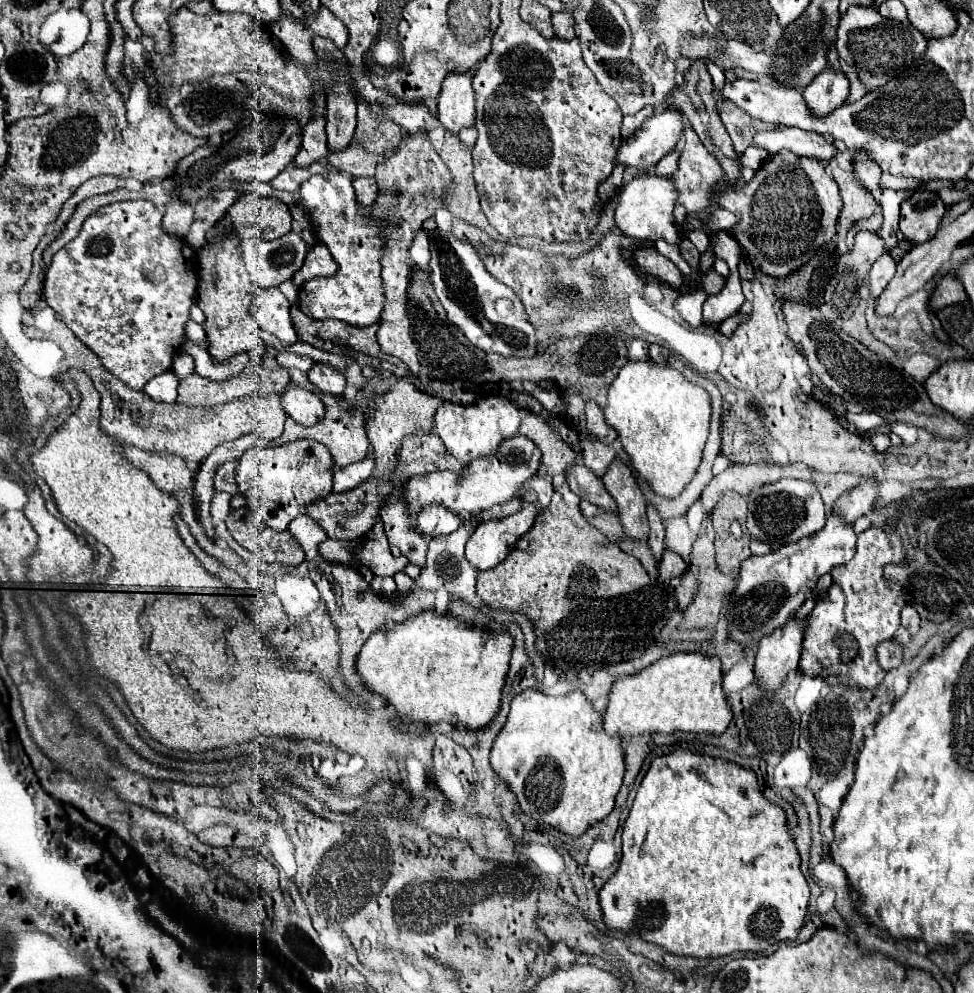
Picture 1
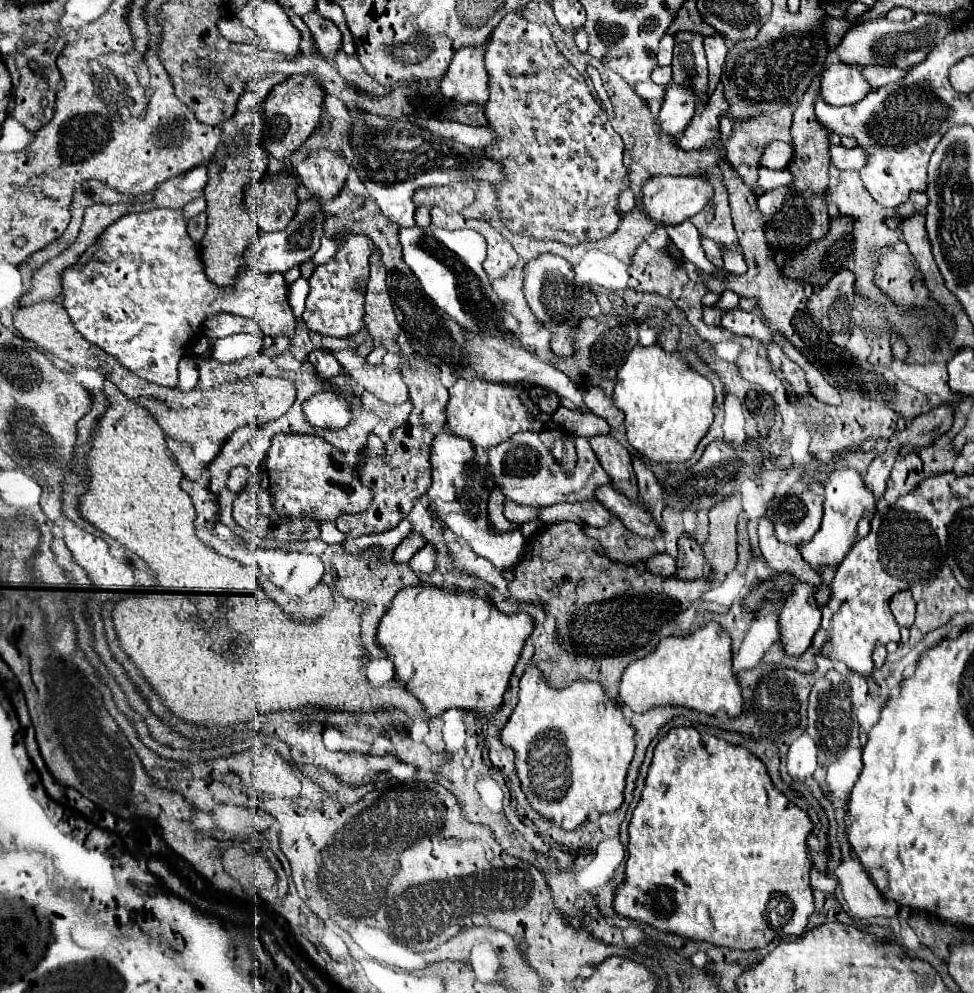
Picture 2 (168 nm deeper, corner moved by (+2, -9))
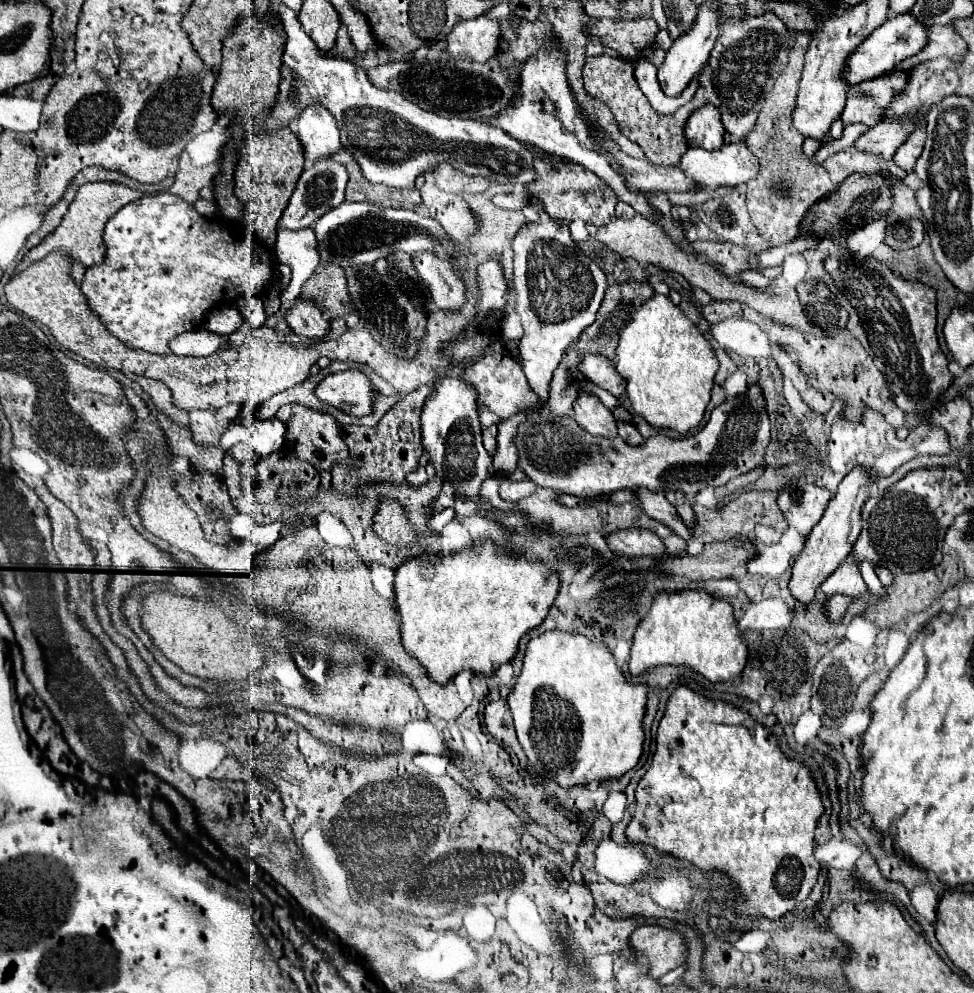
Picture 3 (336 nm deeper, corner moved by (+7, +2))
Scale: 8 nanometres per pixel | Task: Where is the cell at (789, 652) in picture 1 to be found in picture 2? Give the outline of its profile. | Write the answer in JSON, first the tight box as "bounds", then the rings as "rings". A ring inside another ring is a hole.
{"bounds":[779,583,821,657],"rings":[[[797,583],[797,591],[789,603],[785,603],[779,615],[779,643],[785,655],[797,657],[807,651],[815,631],[821,623],[821,611],[813,599],[813,587]]]}

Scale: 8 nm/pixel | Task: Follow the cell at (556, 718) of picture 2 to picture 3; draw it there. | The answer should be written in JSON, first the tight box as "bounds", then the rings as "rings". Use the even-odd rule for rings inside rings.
{"bounds":[508,630,648,788],"rings":[[[550,630],[530,640],[518,682],[508,694],[508,706],[518,740],[534,772],[554,778],[562,788],[570,788],[602,778],[618,778],[638,764],[644,744],[642,720],[646,714],[646,698],[648,686],[630,684],[604,642],[592,642],[582,634]]]}

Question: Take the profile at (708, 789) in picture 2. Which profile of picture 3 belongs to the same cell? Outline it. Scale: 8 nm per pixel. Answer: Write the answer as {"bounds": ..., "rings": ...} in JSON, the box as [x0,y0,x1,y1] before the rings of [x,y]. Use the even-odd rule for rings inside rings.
{"bounds":[626,684,824,918],"rings":[[[680,684],[668,704],[666,704],[666,712],[660,720],[658,726],[658,736],[656,736],[656,752],[652,756],[652,764],[646,770],[646,774],[642,776],[642,780],[636,786],[636,806],[634,806],[634,814],[632,820],[626,828],[626,836],[630,842],[642,842],[642,844],[650,844],[654,846],[658,852],[676,856],[680,860],[686,860],[690,864],[694,864],[700,870],[722,870],[724,874],[728,874],[734,884],[738,886],[738,892],[742,894],[742,900],[732,902],[728,900],[728,906],[738,908],[738,914],[748,916],[748,918],[758,918],[758,916],[766,916],[766,918],[780,918],[786,912],[794,910],[794,906],[798,902],[802,902],[814,888],[816,880],[818,880],[818,872],[820,872],[820,864],[814,858],[812,850],[814,850],[814,830],[818,824],[818,818],[824,814],[824,804],[818,792],[818,786],[812,778],[812,772],[806,764],[802,762],[794,762],[790,760],[778,746],[778,738],[772,734],[770,728],[762,726],[756,718],[752,718],[746,710],[730,704],[730,702],[722,702],[722,700],[710,700],[698,692],[694,692],[690,686]]]}

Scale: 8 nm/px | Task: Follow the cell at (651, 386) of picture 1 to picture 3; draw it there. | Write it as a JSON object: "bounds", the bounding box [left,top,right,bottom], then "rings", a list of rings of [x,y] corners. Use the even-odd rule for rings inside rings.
{"bounds":[616,294,718,434],"rings":[[[654,294],[642,302],[634,318],[620,332],[616,370],[626,380],[626,396],[634,412],[644,416],[652,426],[674,428],[686,434],[698,426],[710,402],[718,358],[710,342],[686,318],[680,306],[674,306],[668,296]]]}

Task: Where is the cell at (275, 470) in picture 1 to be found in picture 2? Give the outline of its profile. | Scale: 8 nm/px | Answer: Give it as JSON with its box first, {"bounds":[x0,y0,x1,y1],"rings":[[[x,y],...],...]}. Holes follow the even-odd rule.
{"bounds":[265,435,371,523],"rings":[[[275,435],[271,447],[265,457],[265,469],[269,475],[269,493],[273,497],[273,511],[283,519],[297,519],[297,517],[311,517],[319,523],[335,521],[341,513],[357,513],[365,511],[371,503],[371,491],[361,485],[359,479],[353,477],[351,465],[347,463],[345,455],[335,447],[329,447],[325,439],[315,435]]]}

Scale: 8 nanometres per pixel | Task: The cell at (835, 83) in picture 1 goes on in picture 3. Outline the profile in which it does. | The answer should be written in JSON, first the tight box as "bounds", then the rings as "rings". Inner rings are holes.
{"bounds":[844,14,928,86],"rings":[[[896,14],[892,20],[884,22],[880,28],[876,28],[864,40],[864,44],[860,44],[860,48],[856,48],[856,52],[852,52],[852,56],[848,58],[848,68],[844,72],[844,78],[848,80],[850,86],[864,82],[864,80],[878,78],[886,72],[890,72],[898,62],[918,54],[926,44],[928,44],[926,26],[920,24],[912,14]]]}

